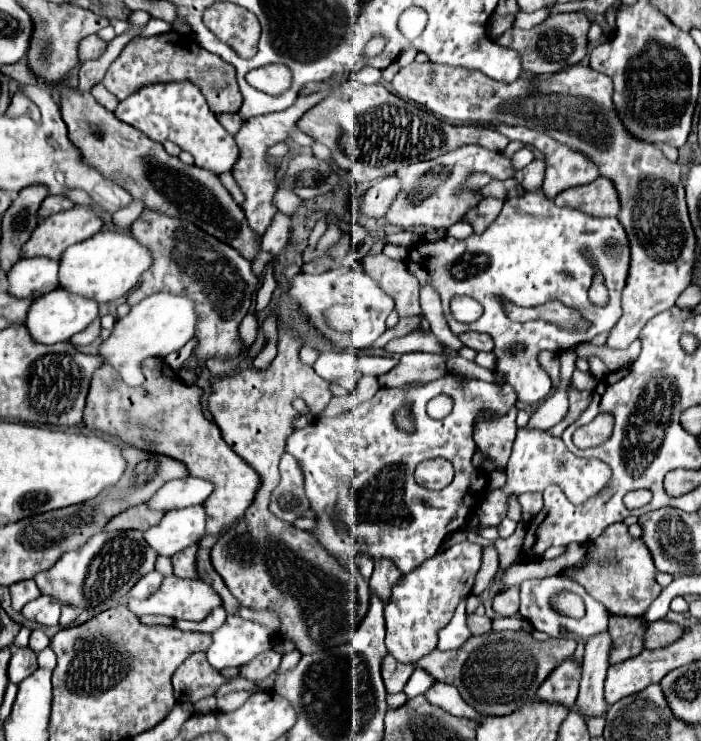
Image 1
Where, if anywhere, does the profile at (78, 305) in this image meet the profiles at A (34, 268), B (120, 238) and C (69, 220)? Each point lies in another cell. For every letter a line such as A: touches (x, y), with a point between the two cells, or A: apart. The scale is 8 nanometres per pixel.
A: touches (45, 293)
B: touches (81, 295)
C: apart

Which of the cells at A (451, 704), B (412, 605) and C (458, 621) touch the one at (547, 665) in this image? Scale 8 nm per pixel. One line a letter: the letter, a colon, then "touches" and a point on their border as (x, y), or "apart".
A: touches (460, 695)
B: touches (424, 656)
C: touches (453, 649)

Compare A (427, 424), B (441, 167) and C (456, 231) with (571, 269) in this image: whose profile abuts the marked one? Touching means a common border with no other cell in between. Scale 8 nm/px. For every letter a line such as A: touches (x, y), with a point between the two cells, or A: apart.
A: touches (513, 390)
B: touches (532, 190)
C: touches (460, 238)

